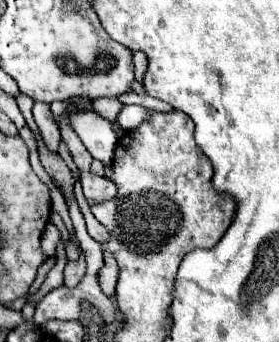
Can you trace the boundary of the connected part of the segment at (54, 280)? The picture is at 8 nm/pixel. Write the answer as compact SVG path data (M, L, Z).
M62 240L57 246L56 257L57 262L47 274L47 277L43 282L42 286L34 295L32 295L27 300L27 302L37 304L45 295L47 295L47 293L49 293L49 291L52 291L53 289L56 289L64 284L63 272L68 262L68 259L66 257L64 242Z

